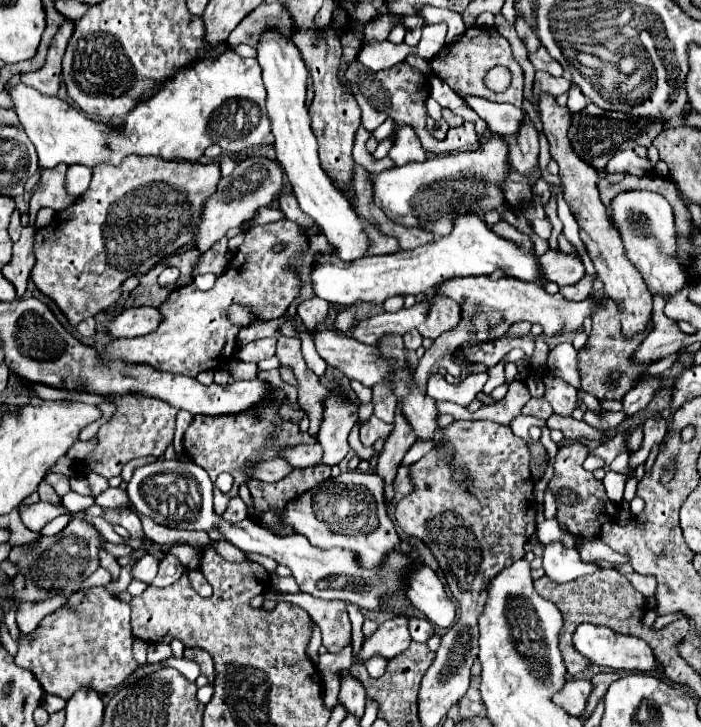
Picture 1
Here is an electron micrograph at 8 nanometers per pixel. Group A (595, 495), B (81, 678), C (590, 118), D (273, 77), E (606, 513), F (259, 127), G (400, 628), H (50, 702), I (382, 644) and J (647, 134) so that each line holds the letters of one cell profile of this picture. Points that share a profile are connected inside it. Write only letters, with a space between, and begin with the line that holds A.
A E
B
C J
D
F
G I
H

